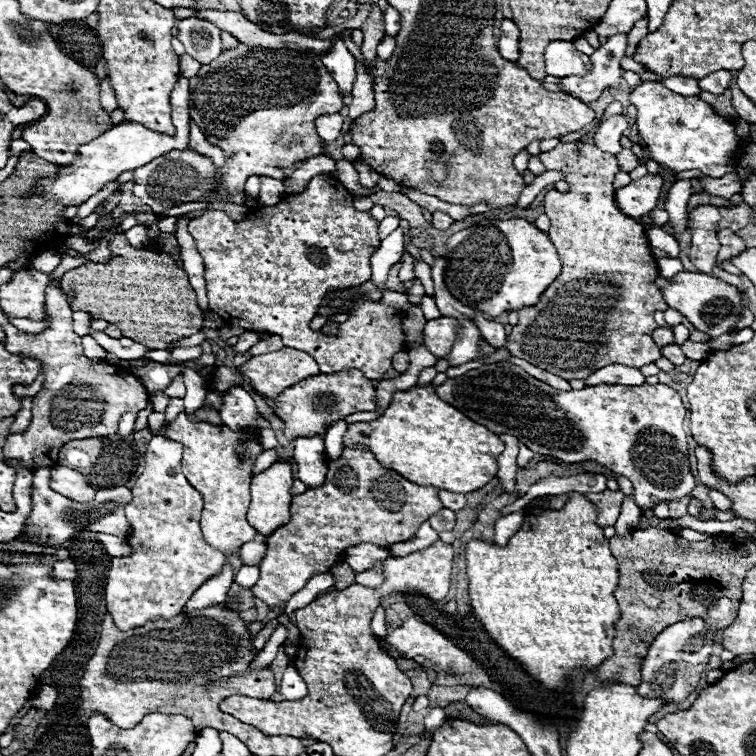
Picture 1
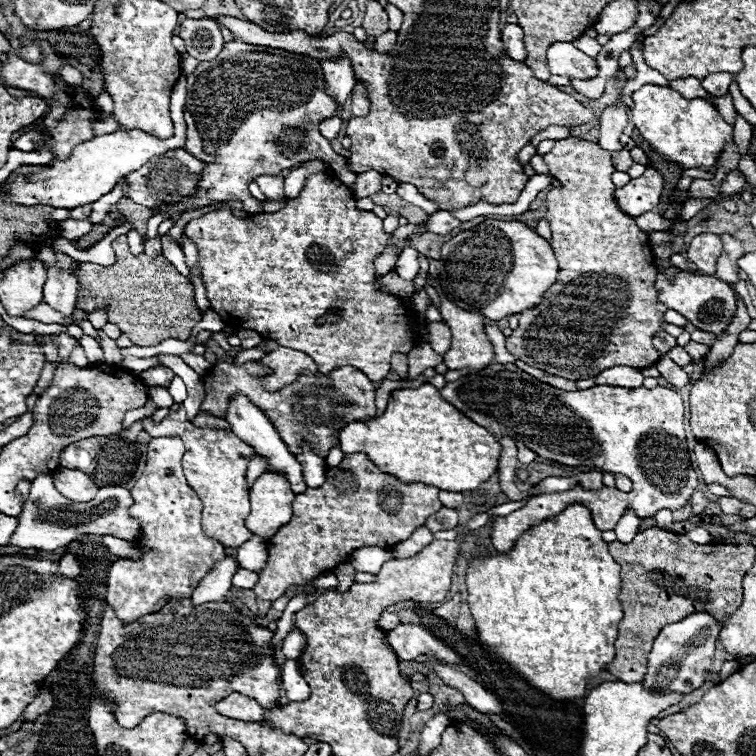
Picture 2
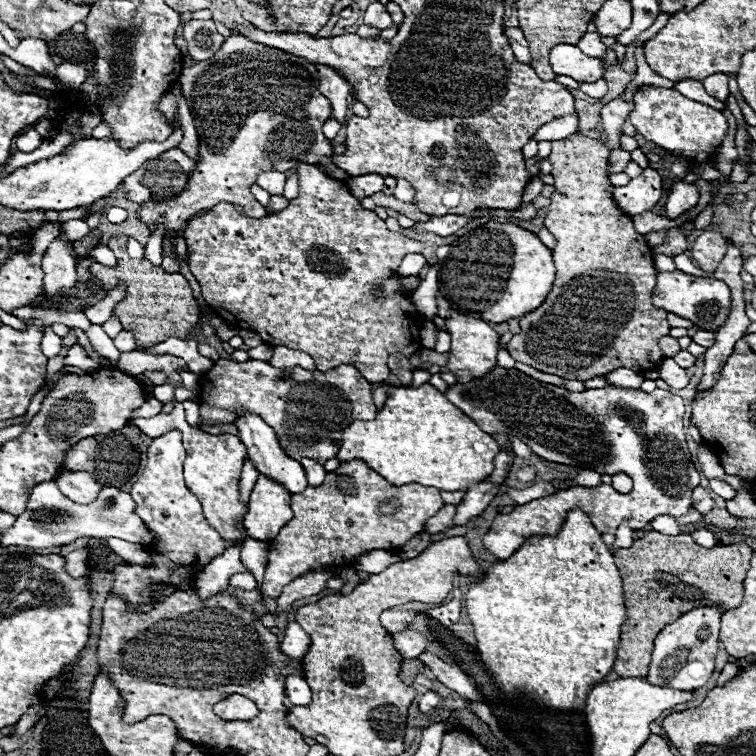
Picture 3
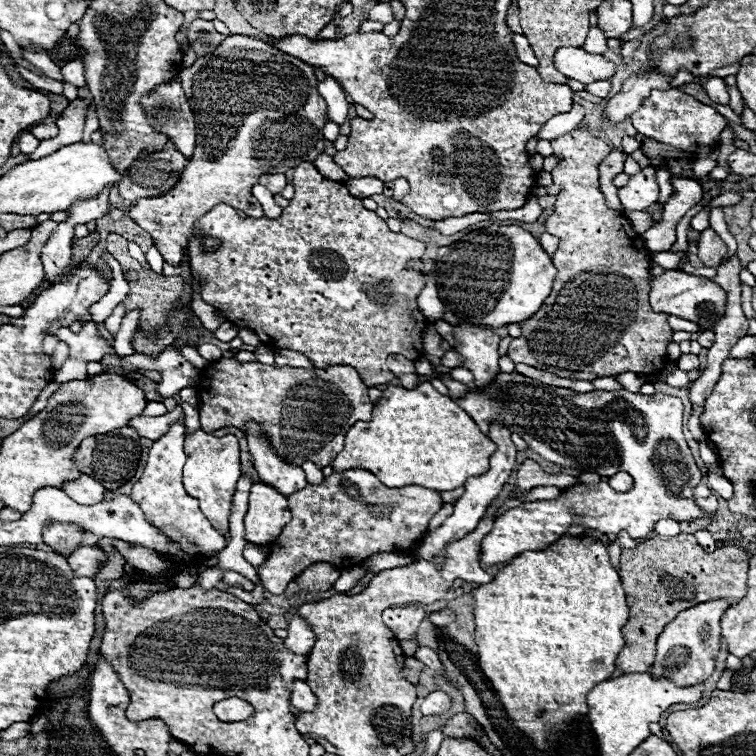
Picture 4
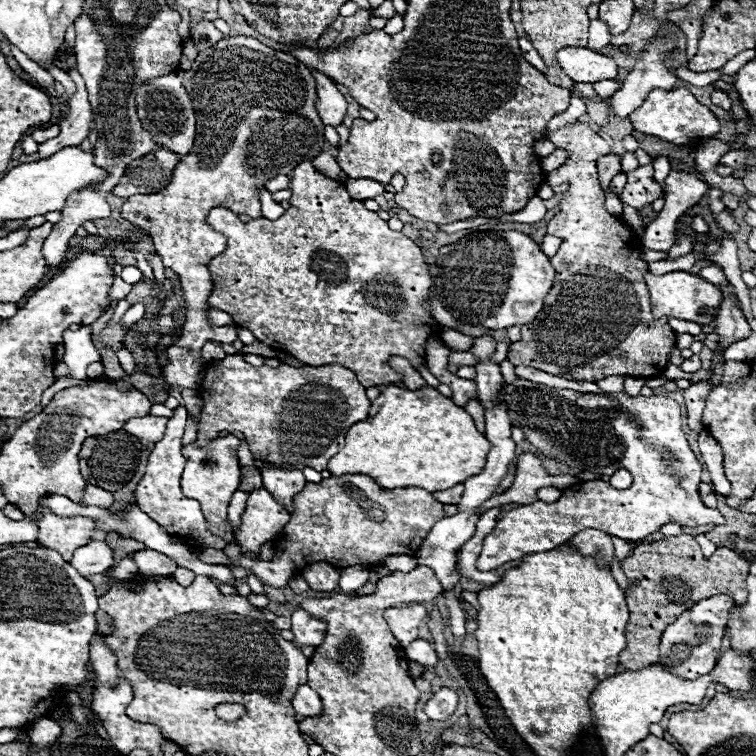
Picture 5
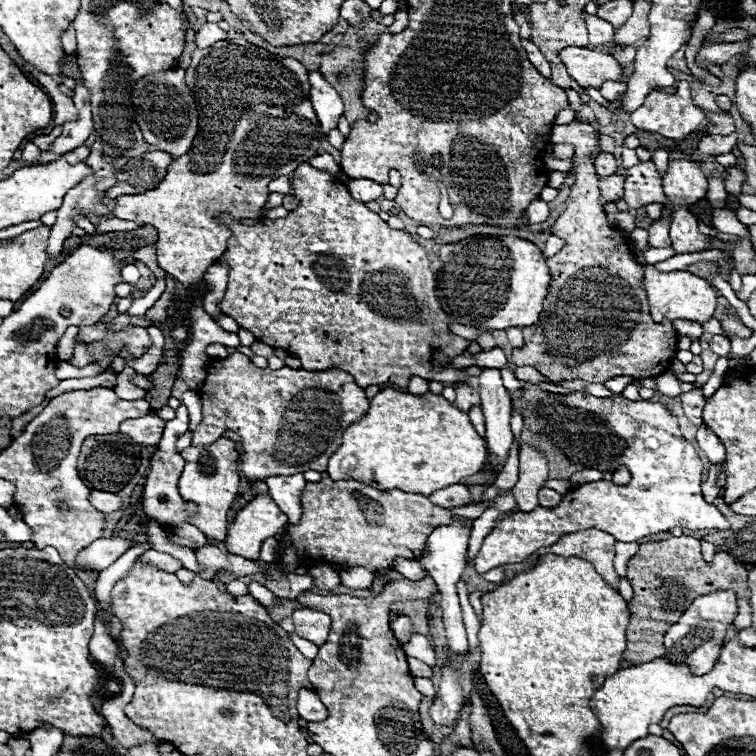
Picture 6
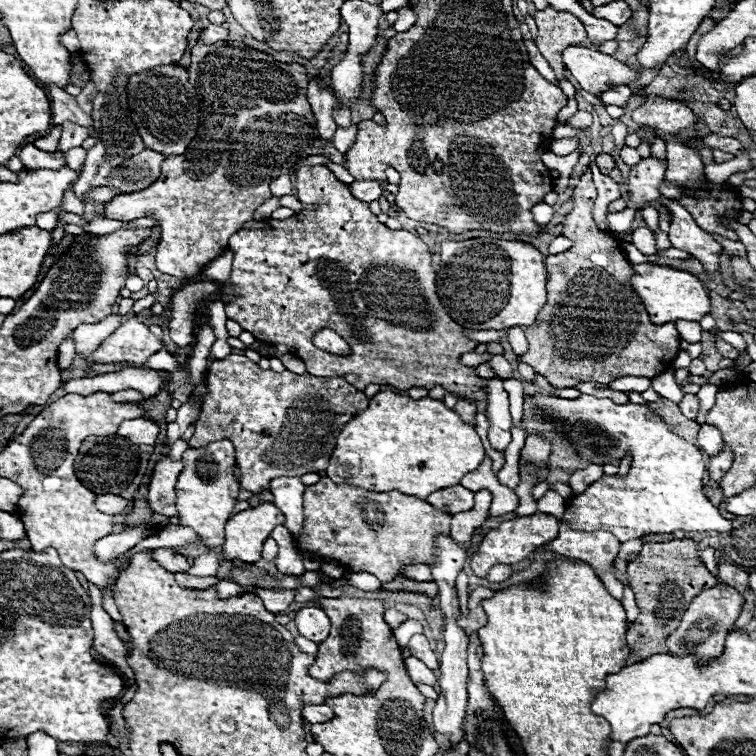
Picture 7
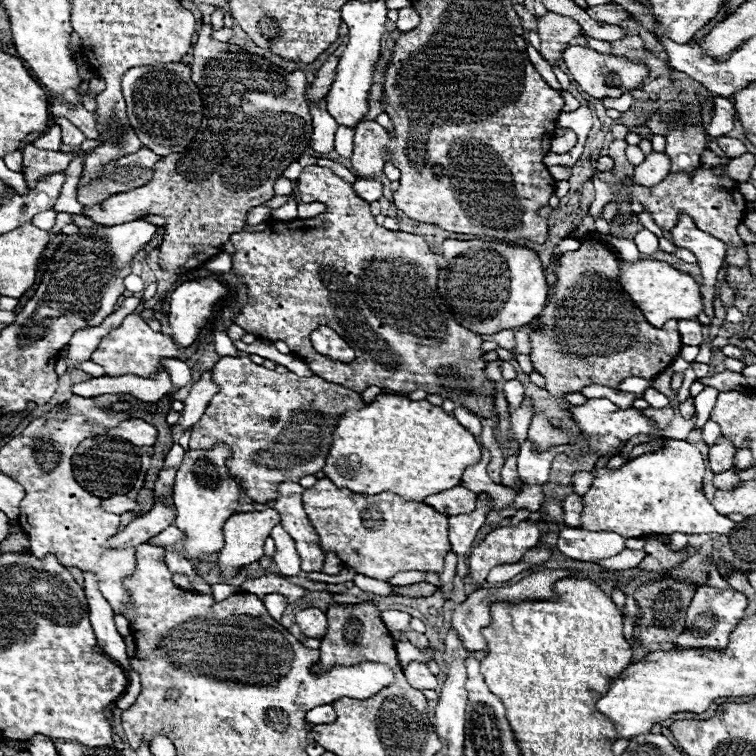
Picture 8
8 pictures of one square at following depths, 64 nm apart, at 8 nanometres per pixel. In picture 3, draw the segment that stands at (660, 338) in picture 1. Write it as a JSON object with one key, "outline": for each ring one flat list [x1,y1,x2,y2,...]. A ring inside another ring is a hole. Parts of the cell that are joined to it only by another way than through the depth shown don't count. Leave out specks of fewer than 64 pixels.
{"outline":[[664,336,664,338,660,338,660,340,658,340,658,346,660,346,660,350,664,352,664,356,674,356,674,354,680,350,678,340,674,340,672,336]]}

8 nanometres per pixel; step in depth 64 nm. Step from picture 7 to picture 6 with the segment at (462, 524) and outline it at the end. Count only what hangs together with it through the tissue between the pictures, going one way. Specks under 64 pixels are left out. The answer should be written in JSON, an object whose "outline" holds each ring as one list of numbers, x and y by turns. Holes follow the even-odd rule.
{"outline":[[514,440,514,446,510,448,510,456,508,456,508,460,506,460,504,470,498,474,494,486,486,488,486,494,482,496,480,502,496,498,502,490,510,490,516,482,518,482,518,440]]}

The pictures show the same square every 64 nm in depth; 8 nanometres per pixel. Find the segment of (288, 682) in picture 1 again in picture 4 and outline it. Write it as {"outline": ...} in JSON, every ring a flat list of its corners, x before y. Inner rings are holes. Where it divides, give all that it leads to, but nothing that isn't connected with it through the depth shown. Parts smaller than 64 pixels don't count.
{"outline":[[296,680,296,682,292,682,290,702,292,702,292,706,294,706,296,710,308,712,308,710,314,710,314,706,316,706,316,696,314,696,314,692,310,690,310,686,308,686,306,682]]}

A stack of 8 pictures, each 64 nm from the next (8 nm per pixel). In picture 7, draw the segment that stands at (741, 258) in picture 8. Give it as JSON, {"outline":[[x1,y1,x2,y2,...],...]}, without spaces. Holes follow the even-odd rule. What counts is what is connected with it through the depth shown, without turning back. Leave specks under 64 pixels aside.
{"outline":[[714,234,713,237,723,246,726,253,732,257,746,256,745,246,740,241,734,241]]}

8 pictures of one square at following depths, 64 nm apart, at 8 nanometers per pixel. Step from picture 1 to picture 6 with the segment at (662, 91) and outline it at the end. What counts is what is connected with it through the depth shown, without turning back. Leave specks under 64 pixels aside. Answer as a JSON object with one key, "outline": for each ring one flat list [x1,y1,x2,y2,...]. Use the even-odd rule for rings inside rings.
{"outline":[[686,80,678,82,676,94,664,94,664,92,658,92,658,90,650,92,646,96,644,104,630,114,630,120,638,130,656,132,656,134,660,134,664,138,672,138,672,140,684,140,688,134,692,134,696,130,708,132,708,128,710,128,710,122,708,122,704,110,694,106,692,96,690,96,690,84]]}

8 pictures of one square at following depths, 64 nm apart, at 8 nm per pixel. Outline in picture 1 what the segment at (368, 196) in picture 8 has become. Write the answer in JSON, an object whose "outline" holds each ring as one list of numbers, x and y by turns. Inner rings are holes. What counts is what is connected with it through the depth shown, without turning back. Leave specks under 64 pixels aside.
{"outline":[[356,160,356,162,352,162,352,164,354,164,354,168,358,170,358,174,360,174,360,184,362,184,364,188,372,188,372,186,378,184,378,178,380,178,378,172,370,170,370,166,366,166,366,164,360,162,360,160]]}

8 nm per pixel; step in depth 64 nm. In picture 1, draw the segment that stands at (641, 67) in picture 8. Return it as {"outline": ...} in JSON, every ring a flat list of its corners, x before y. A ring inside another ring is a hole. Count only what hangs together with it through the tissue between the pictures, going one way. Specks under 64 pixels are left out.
{"outline":[[554,40,546,46,544,52,544,66,546,74,564,78,572,74,586,74,590,72,590,58,574,48,568,40]]}

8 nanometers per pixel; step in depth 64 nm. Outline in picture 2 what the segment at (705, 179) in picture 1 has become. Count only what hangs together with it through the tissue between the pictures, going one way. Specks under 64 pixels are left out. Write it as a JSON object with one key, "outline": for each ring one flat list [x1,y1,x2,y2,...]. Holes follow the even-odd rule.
{"outline":[[732,170,732,172,728,172,726,174,726,178,722,180,722,184,720,184,720,188,718,188,718,192,722,194,722,196,732,196,732,194,738,194,740,192,740,188,744,186,744,176,740,174,740,170]]}

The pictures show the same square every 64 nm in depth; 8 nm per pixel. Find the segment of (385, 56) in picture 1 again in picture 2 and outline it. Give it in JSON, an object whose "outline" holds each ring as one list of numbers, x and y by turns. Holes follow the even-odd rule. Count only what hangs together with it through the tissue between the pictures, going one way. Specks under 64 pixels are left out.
{"outline":[[384,32,376,38,374,48,378,48,380,52,390,52,394,48,394,42,396,42,396,32]]}

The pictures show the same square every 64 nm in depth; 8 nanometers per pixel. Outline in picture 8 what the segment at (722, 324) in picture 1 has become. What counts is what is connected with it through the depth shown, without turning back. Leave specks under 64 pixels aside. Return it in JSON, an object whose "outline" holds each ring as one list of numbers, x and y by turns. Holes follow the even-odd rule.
{"outline":[[658,260,622,262,620,286,644,312,646,320,656,328,662,328,668,320,698,318,698,314,704,310,700,284,696,284,690,274,684,274,666,262,658,262]]}

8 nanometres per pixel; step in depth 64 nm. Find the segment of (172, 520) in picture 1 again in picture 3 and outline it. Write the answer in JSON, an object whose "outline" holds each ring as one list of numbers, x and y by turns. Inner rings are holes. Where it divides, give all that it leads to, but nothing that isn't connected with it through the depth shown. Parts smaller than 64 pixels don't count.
{"outline":[[178,430,154,438,148,448,148,464,138,482,132,486,130,494,136,502,136,514,154,534,154,542,150,544,152,564,138,566,124,562,114,568,110,596,120,598,130,612,140,612,152,606,162,588,180,590,182,582,194,582,202,568,208,566,218,554,222,554,222,550,226,550,226,542,208,526,202,516,198,498,184,484,184,458,186,450,182,446,182,434]]}

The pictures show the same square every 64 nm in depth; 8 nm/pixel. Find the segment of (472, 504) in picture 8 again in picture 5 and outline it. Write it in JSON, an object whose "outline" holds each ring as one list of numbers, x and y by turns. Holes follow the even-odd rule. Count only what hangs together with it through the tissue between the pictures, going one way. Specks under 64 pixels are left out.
{"outline":[[458,484,458,486,450,488,450,490,440,490,440,492,436,492,434,498,438,498,438,502,442,502,442,504,458,504,460,498,462,498,462,492,464,492,464,486]]}

